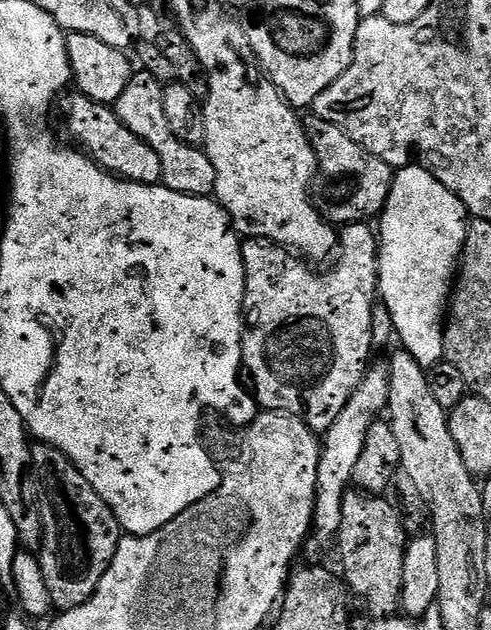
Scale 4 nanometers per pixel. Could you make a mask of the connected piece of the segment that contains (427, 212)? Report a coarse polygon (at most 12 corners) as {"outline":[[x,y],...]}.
{"outline":[[403,166],[379,215],[377,288],[396,341],[445,361],[467,228],[431,172]]}

